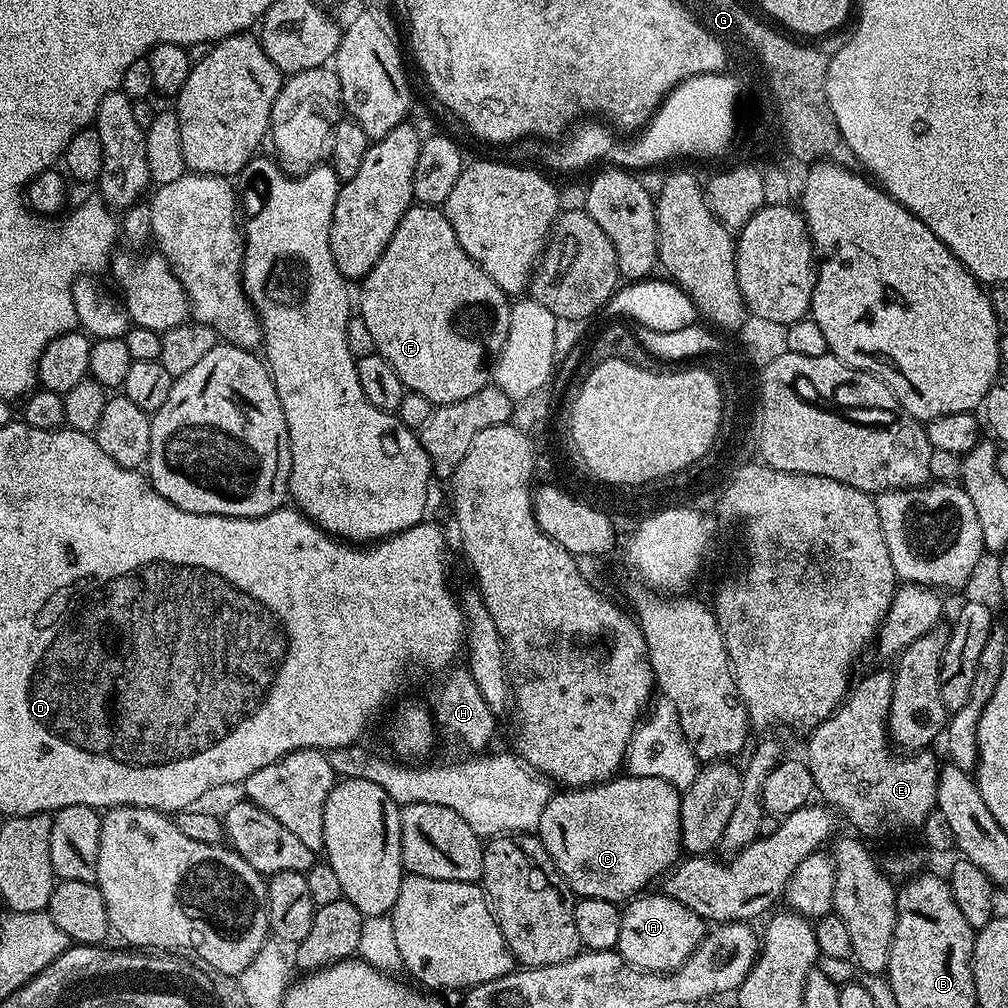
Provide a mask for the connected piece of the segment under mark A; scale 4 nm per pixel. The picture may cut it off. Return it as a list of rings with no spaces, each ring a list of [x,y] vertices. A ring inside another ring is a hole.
[[[641,894],[623,905],[615,951],[627,964],[643,972],[672,972],[694,954],[698,942],[704,937],[706,922],[694,914],[690,906],[682,906],[682,902],[674,898],[663,894],[648,895]]]

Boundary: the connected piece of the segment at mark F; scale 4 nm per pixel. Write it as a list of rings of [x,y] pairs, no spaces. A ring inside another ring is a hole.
[[[439,207],[409,208],[402,222],[398,222],[398,230],[394,230],[386,250],[382,250],[382,258],[374,262],[359,288],[358,315],[374,338],[375,355],[386,358],[386,362],[394,366],[407,391],[422,394],[422,398],[439,406],[462,402],[462,398],[478,394],[478,390],[489,383],[490,357],[504,347],[510,330],[512,304],[508,293],[497,286],[494,278],[490,278],[466,250],[462,250],[454,226],[450,226]]]

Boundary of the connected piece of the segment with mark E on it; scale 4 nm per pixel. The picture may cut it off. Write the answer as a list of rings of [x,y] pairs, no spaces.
[[[872,672],[859,680],[860,677],[832,716],[811,729],[806,763],[816,783],[819,799],[835,809],[843,819],[845,816],[861,832],[857,832],[861,837],[873,836],[876,840],[884,840],[887,836],[904,836],[915,828],[916,831],[923,829],[926,818],[935,809],[942,764],[936,761],[935,751],[932,750],[897,754],[890,747],[888,711],[892,697],[892,672]]]

